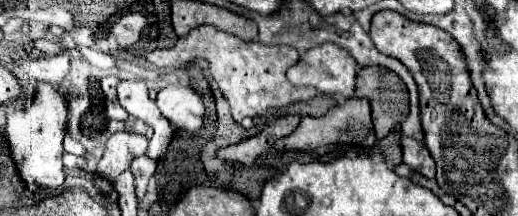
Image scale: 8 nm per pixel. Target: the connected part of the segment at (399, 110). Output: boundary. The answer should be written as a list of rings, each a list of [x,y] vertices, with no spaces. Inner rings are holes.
[[[363,66],[357,72],[355,94],[371,102],[377,138],[385,138],[395,124],[409,116],[409,92],[403,80],[387,68]]]

